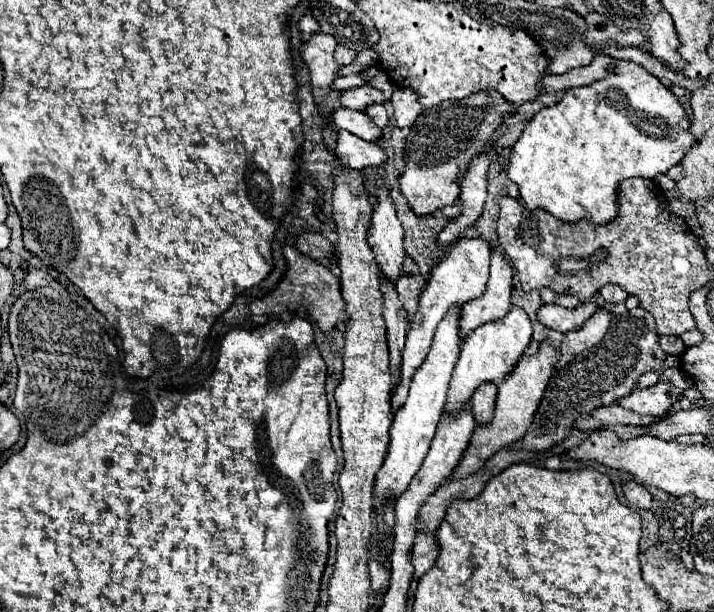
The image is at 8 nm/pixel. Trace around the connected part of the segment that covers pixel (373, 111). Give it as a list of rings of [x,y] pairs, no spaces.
[[[368,106],[366,114],[368,114],[382,130],[390,126],[390,116],[388,116],[388,112],[386,112],[384,106]]]

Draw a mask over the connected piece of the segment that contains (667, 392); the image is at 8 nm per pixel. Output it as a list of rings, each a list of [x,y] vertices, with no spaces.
[[[666,368],[660,372],[660,380],[654,386],[650,386],[646,390],[634,390],[626,398],[618,400],[618,404],[628,410],[634,410],[638,414],[660,418],[666,412],[670,412],[674,402],[690,386],[694,386],[694,382],[690,380],[690,376],[684,374],[684,370]]]

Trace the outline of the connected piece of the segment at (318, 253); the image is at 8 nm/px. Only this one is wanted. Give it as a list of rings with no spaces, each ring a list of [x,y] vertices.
[[[312,232],[300,236],[300,238],[296,240],[296,248],[298,248],[304,256],[310,256],[310,258],[314,258],[314,260],[318,260],[318,262],[330,260],[330,258],[334,258],[334,254],[336,254],[336,246],[334,246],[328,238],[324,238],[322,234],[312,234]]]

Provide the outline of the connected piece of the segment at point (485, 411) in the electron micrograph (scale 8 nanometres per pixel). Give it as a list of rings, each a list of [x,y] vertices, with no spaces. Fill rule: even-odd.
[[[482,384],[476,394],[472,396],[472,414],[478,426],[488,424],[494,416],[494,404],[496,404],[496,386],[494,384]]]

